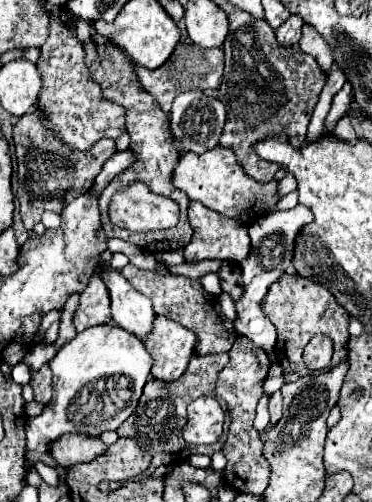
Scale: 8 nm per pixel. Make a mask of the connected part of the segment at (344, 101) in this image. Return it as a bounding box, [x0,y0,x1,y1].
[324,81,353,134]

